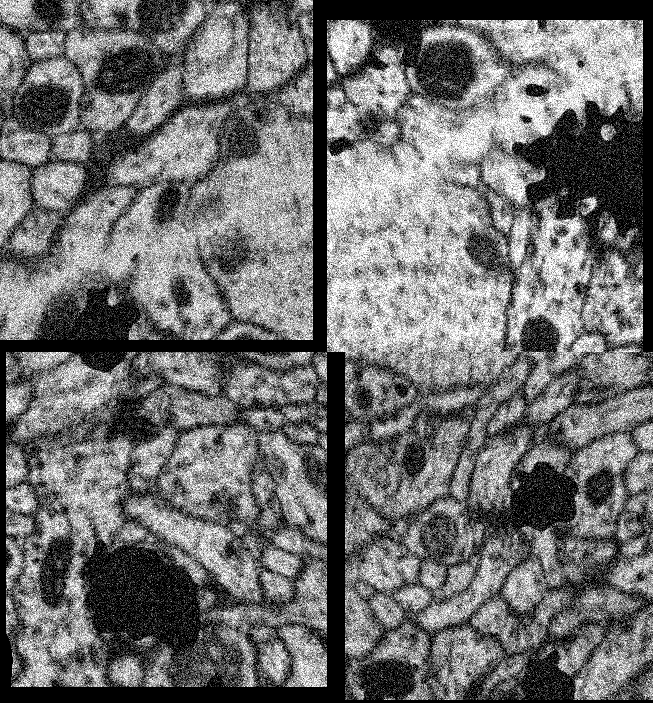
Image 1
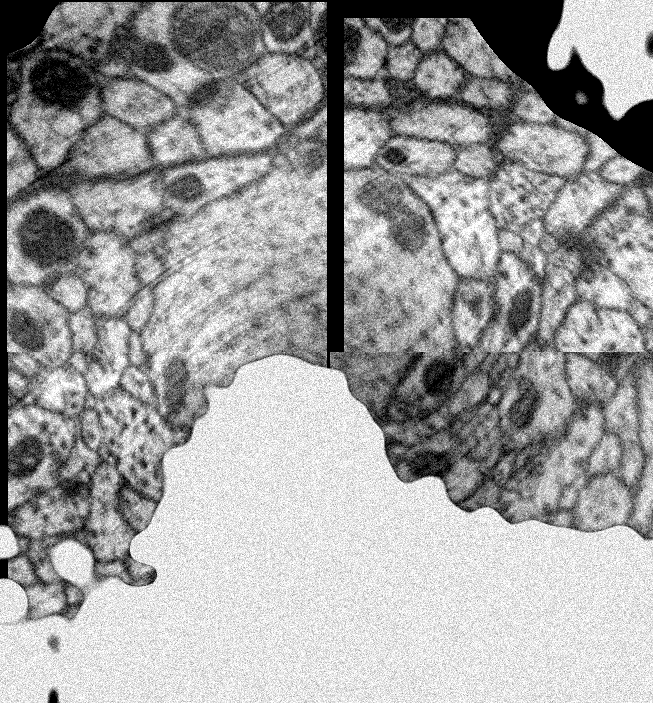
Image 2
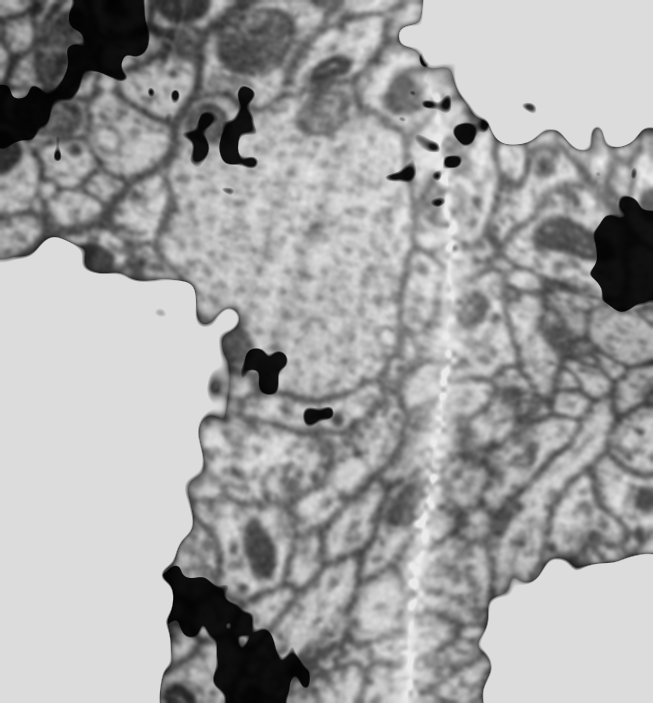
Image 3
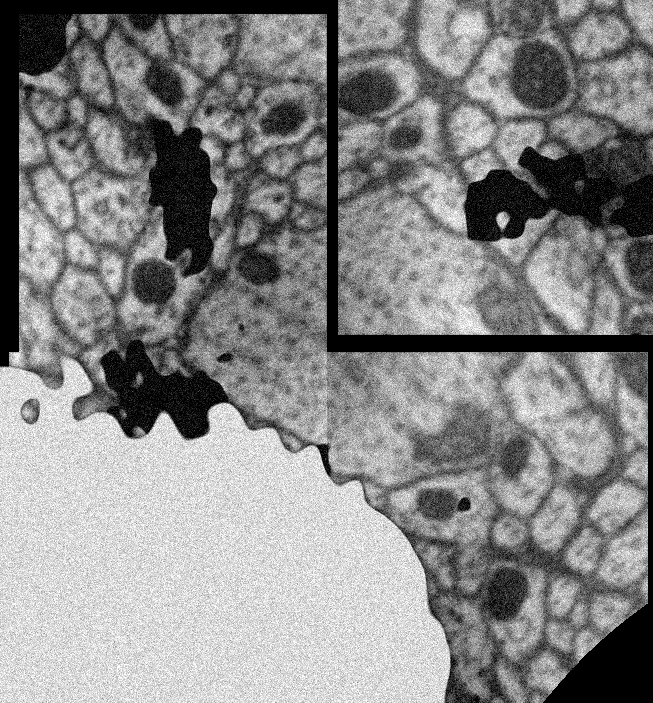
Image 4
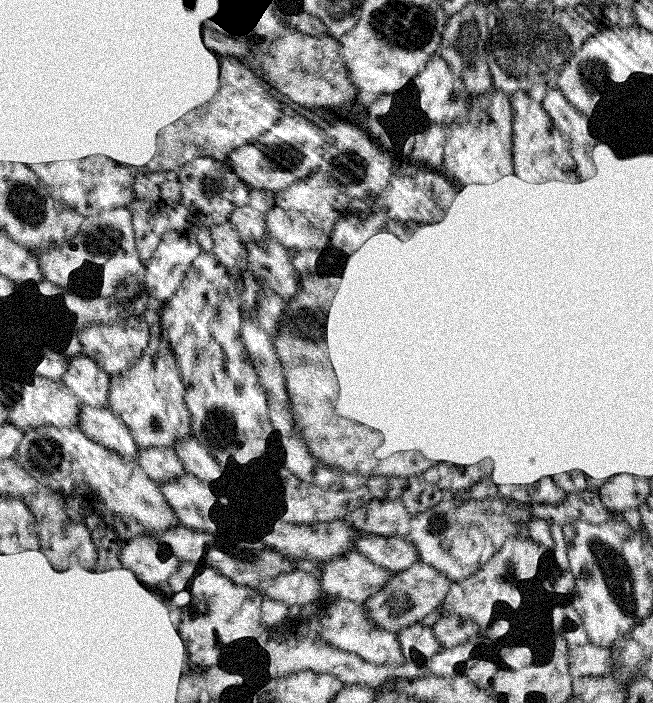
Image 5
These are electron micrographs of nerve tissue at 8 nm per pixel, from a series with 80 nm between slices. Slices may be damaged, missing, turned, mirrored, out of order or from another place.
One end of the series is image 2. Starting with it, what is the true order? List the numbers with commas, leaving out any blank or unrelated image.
2, 1, 4, 5, 3

